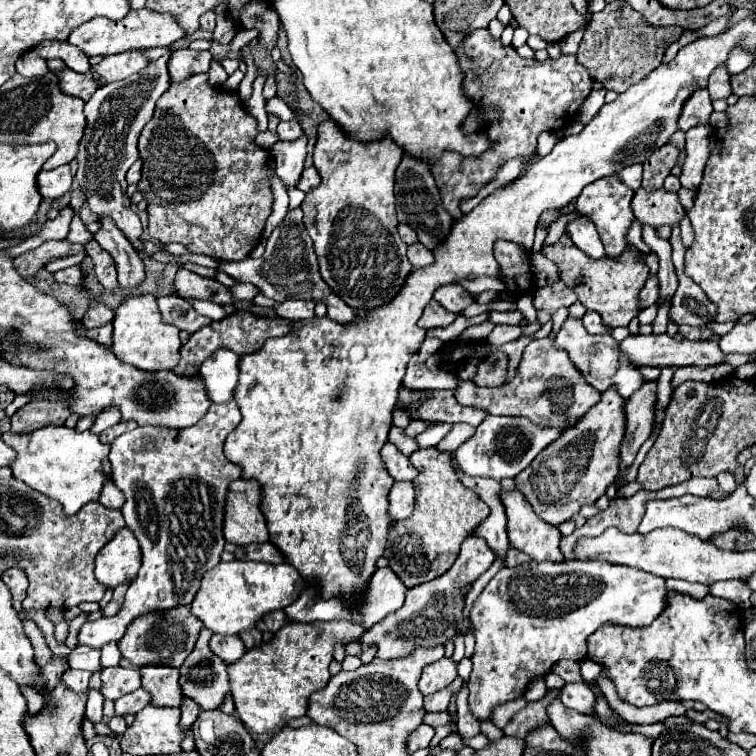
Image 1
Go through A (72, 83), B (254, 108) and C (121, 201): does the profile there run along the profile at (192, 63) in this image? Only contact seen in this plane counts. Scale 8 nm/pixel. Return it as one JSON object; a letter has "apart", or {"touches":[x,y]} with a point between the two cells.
{"A":"apart","B":"apart","C":{"touches":[167,68]}}

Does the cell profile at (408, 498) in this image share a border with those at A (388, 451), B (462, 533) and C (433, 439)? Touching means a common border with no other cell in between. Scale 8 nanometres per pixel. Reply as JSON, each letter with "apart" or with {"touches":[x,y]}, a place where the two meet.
{"A":{"touches":[405,480]},"B":{"touches":[413,504]},"C":"apart"}

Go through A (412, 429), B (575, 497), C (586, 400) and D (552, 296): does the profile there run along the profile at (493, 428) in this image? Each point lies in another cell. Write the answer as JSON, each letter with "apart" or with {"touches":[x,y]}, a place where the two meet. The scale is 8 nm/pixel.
{"A":"apart","B":{"touches":[541,452]},"C":{"touches":[529,419]},"D":"apart"}

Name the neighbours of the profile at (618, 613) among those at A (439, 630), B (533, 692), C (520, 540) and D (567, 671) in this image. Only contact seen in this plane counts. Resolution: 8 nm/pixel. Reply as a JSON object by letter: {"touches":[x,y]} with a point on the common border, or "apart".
{"A":{"touches":[471,623]},"B":{"touches":[529,683]},"C":{"touches":[547,560]},"D":{"touches":[561,660]}}

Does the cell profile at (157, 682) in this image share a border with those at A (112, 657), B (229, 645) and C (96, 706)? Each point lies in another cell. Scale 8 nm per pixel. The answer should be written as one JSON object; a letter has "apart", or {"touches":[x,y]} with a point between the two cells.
{"A":"apart","B":"apart","C":"apart"}

